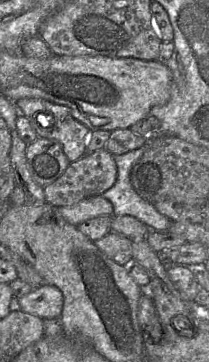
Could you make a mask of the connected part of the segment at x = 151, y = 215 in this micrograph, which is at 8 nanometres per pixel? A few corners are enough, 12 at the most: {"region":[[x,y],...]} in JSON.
{"region":[[146,148],[114,155],[116,181],[102,196],[113,216],[130,215],[150,230],[171,220],[131,185],[132,167]]}

